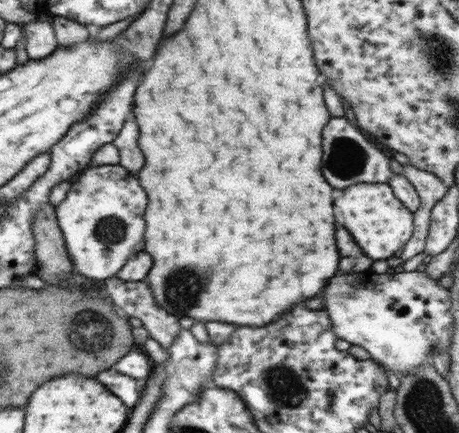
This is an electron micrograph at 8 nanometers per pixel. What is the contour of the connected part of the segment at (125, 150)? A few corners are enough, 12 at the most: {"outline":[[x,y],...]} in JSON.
{"outline":[[127,121],[113,141],[120,164],[138,174],[145,165],[139,159],[139,123]]}

